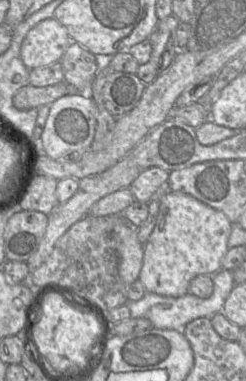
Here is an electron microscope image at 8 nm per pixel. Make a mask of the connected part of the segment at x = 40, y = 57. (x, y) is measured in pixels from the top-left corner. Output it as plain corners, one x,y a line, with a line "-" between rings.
54,17
35,25
25,36
20,57
29,69
45,67
60,62
72,42
65,27

